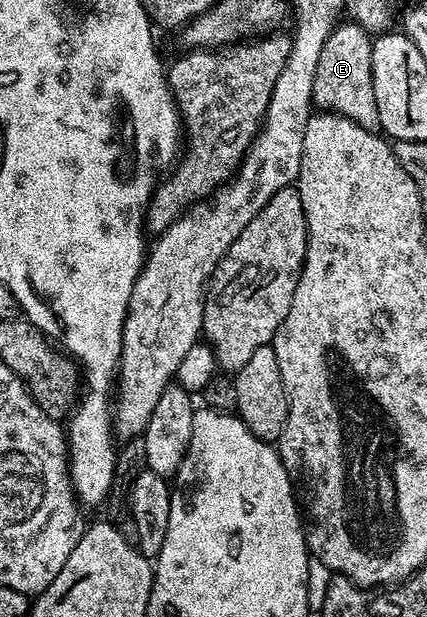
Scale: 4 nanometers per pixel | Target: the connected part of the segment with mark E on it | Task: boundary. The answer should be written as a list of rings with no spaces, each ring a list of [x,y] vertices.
[[[343,23],[333,27],[326,37],[326,45],[322,45],[318,69],[314,73],[312,101],[320,111],[335,111],[368,131],[376,131],[380,126],[380,118],[378,101],[374,101],[372,39],[359,23]]]

